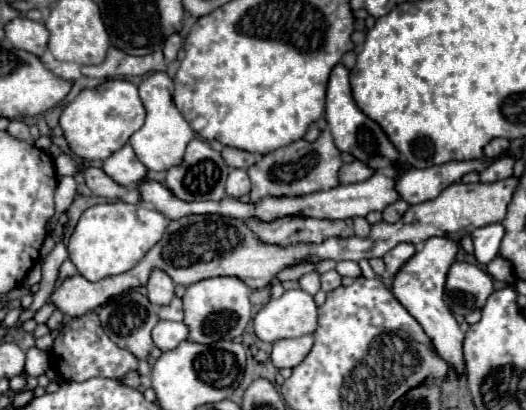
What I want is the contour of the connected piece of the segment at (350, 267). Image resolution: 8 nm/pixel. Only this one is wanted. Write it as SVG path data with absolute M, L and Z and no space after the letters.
M340 261L340 263L336 265L336 271L338 271L342 277L360 277L360 275L362 275L358 263L354 263L354 261Z

